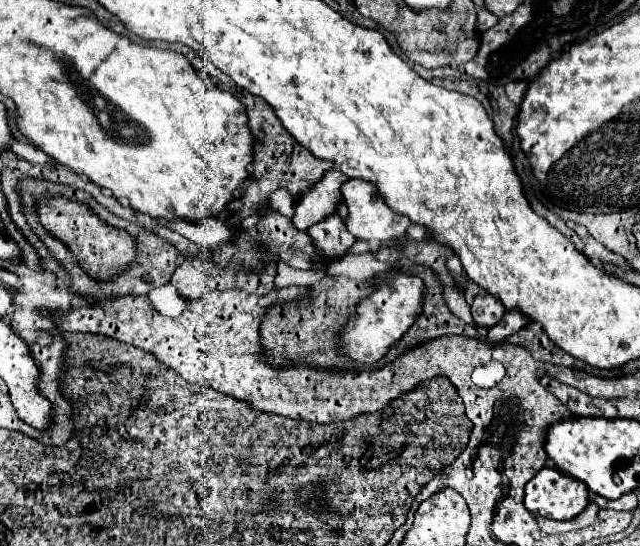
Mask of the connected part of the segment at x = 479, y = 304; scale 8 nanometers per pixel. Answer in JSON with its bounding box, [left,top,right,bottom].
[471,292,505,328]

